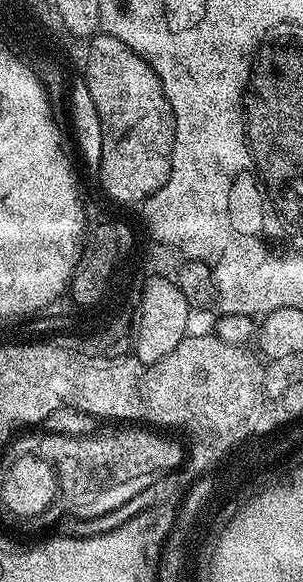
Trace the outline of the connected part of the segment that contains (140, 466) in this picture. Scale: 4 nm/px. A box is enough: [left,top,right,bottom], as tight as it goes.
[45,430,184,518]

